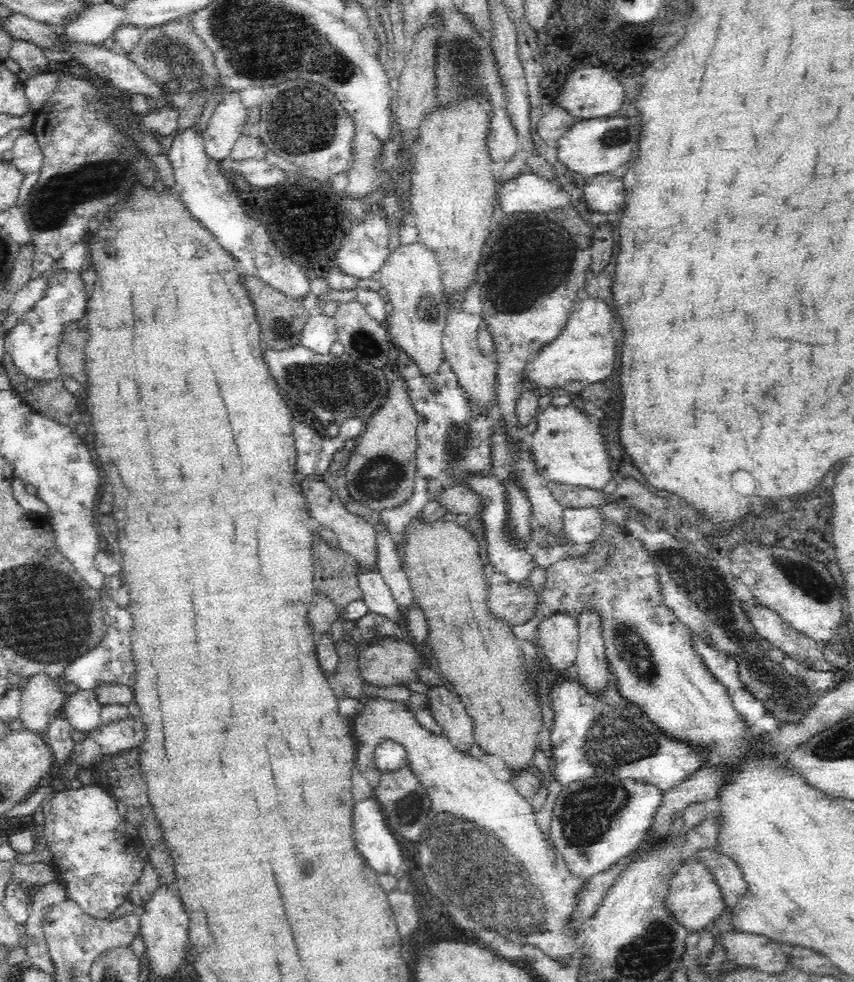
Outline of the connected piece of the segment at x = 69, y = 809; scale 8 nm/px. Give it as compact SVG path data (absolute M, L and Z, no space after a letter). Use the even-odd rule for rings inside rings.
M97 784L54 791L46 801L43 829L46 844L53 856L51 865L58 869L60 876L66 880L67 897L76 900L87 914L96 918L108 918L115 914L116 908L127 898L131 886L142 875L146 862L134 851L136 839L129 837L123 830L116 801L108 791Z

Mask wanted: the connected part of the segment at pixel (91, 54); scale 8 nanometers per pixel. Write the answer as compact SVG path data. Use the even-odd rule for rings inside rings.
M78 44L78 46L72 46L72 48L66 48L65 50L72 52L74 57L80 57L92 72L108 78L111 84L119 89L130 93L143 94L144 96L152 96L157 101L161 96L161 90L157 83L150 80L134 61L130 60L123 52L119 52L118 49L107 49L101 45Z

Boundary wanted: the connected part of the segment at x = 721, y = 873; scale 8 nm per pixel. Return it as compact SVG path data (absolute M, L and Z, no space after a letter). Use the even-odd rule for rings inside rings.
M714 849L704 850L702 853L696 854L696 857L710 863L712 869L716 870L716 879L718 879L727 906L733 909L738 901L749 894L750 881L746 879L744 871L735 860L726 855L717 856Z

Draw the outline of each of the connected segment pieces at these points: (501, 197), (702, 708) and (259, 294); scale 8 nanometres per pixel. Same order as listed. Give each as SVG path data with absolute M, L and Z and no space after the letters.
M520 173L495 184L495 204L504 216L512 214L543 214L550 208L568 206L568 193L533 173Z
M609 524L604 529L602 536L600 536L596 544L595 552L591 552L587 556L580 556L578 560L566 558L560 560L560 562L554 562L546 568L546 585L548 585L548 588L544 590L544 602L547 613L566 609L571 611L571 614L576 615L578 618L578 614L580 614L579 610L582 607L585 607L586 605L598 605L604 624L605 656L606 659L610 659L610 663L612 663L612 667L614 667L614 670L616 671L622 686L622 695L624 695L624 698L628 699L628 701L640 703L644 709L648 710L646 713L654 719L656 725L662 727L666 733L676 733L678 735L683 735L684 738L698 739L698 741L706 742L708 745L712 746L713 756L708 765L711 765L712 763L721 763L722 761L724 761L724 763L738 761L738 758L742 756L742 752L746 752L746 750L750 748L749 744L755 742L743 740L743 738L740 737L741 722L734 712L724 689L710 677L710 674L705 670L702 661L696 657L696 653L694 653L692 647L690 647L690 628L684 622L678 620L668 607L664 606L660 589L655 579L656 573L648 553L643 551L639 542L633 536L630 536L626 529L620 530L617 527L613 527L612 524Z
M246 274L245 282L251 292L252 299L254 299L254 305L256 305L256 317L258 317L258 322L262 327L265 350L282 352L282 350L290 350L301 344L303 328L306 319L309 317L309 312L304 309L304 305L284 296L276 288L265 284L254 276Z

